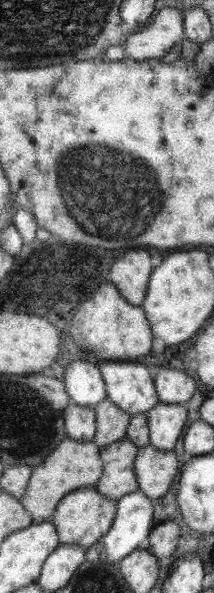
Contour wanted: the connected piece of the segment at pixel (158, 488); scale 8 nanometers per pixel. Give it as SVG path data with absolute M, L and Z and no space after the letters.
M150 445L137 450L133 473L138 490L151 501L164 496L177 474L177 460L173 451L161 451Z

